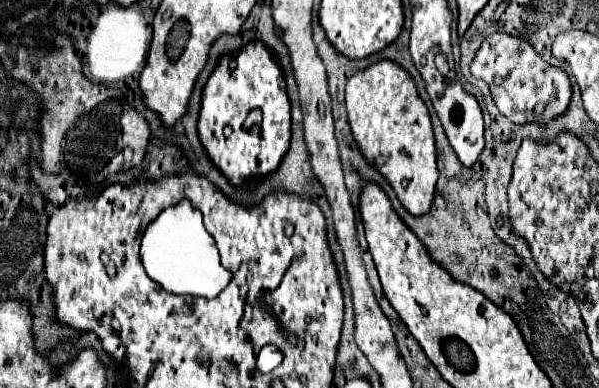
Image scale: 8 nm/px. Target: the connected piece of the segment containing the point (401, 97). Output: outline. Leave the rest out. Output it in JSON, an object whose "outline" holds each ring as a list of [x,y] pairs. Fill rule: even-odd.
{"outline":[[[381,60],[357,72],[347,82],[345,104],[353,138],[365,160],[385,176],[409,214],[425,216],[435,198],[439,170],[435,164],[431,118],[411,76],[391,60]],[[403,182],[407,182],[407,186],[403,186]]]}

